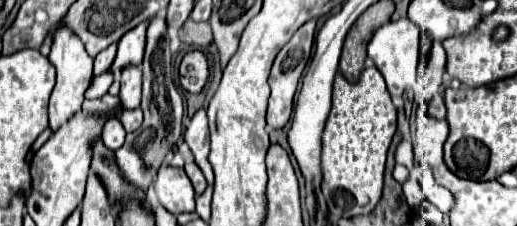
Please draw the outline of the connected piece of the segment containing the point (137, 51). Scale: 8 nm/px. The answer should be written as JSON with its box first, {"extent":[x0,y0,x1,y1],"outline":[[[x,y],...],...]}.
{"extent":[110,21,150,73],"outline":[[[144,21],[144,23],[136,25],[136,29],[132,29],[132,33],[126,33],[118,41],[118,55],[116,55],[116,61],[114,61],[110,71],[118,73],[124,65],[130,65],[130,63],[132,65],[140,65],[142,63],[148,25],[150,25],[150,21]]]}

